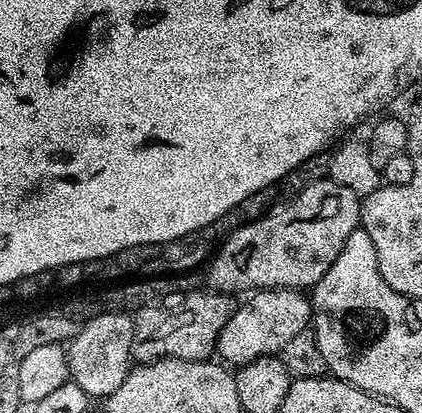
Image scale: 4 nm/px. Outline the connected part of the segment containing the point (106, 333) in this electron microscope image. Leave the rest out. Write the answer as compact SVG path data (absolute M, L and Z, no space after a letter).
M102 311L91 316L67 344L68 374L71 382L82 385L90 397L107 397L122 385L133 362L133 316L122 311Z

